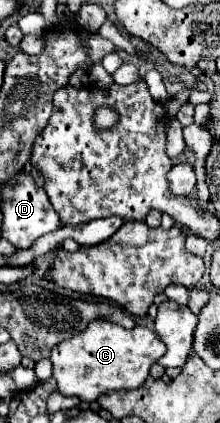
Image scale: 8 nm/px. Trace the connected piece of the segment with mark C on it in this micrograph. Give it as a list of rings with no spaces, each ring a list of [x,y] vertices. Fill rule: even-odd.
[[[94,321],[86,331],[58,343],[50,355],[54,379],[62,395],[76,395],[82,401],[96,401],[108,391],[138,389],[150,375],[150,367],[166,353],[166,345],[158,335],[142,325],[134,329],[118,327],[110,321]]]

